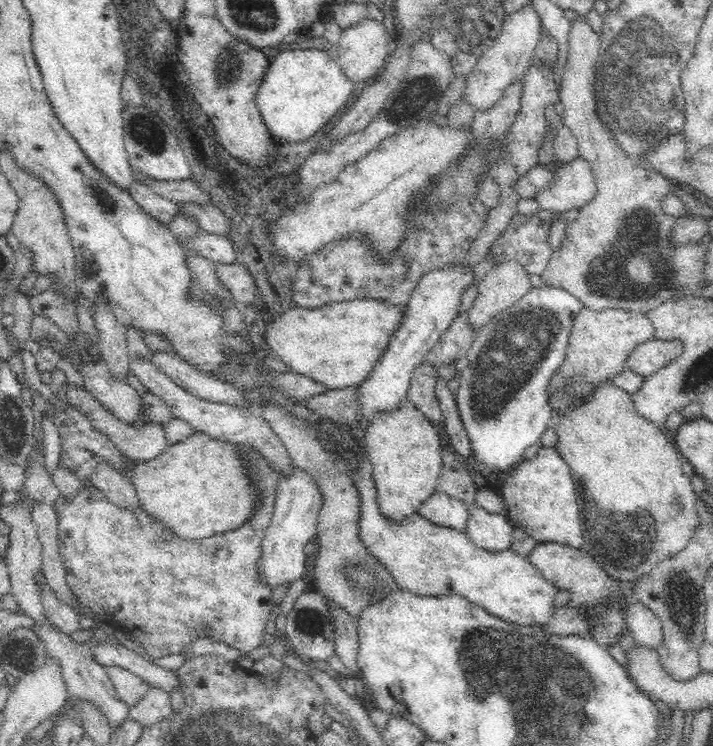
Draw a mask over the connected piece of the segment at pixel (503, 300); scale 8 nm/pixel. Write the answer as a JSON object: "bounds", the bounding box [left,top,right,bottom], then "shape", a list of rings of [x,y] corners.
{"bounds":[469,257,532,330],"shape":[[[513,257],[496,262],[494,268],[477,283],[478,298],[469,309],[470,321],[477,330],[497,313],[510,307],[514,300],[526,295],[532,287],[530,273],[522,262]]]}

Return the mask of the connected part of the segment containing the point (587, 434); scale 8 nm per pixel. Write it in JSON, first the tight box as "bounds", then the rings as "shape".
{"bounds":[550,377,697,580],"shape":[[[608,377],[599,381],[595,388],[590,392],[582,392],[580,396],[574,396],[574,400],[570,404],[566,404],[566,408],[560,408],[554,413],[554,418],[550,424],[556,432],[556,442],[554,443],[554,451],[570,468],[572,468],[572,479],[574,479],[574,488],[576,489],[576,500],[579,508],[579,517],[581,518],[581,526],[583,530],[583,546],[582,548],[594,557],[594,560],[610,573],[610,576],[616,577],[618,580],[636,580],[636,578],[650,572],[652,566],[662,560],[664,556],[670,556],[672,552],[678,552],[688,538],[692,536],[694,528],[696,528],[697,517],[695,516],[694,502],[696,495],[692,492],[690,479],[680,469],[681,456],[678,454],[676,447],[671,442],[671,438],[667,431],[654,424],[652,420],[648,420],[637,411],[636,400],[633,399],[632,392],[626,392],[622,386],[616,385],[613,379]]]}

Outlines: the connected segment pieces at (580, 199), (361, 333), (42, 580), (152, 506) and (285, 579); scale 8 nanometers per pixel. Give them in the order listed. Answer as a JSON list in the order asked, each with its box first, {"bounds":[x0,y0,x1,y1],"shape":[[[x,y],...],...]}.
[{"bounds":[536,157,597,214],"shape":[[[578,157],[555,171],[554,184],[540,191],[536,198],[539,209],[561,214],[573,208],[579,209],[594,198],[597,182],[588,160]]]},{"bounds":[266,297,408,389],"shape":[[[376,297],[331,301],[329,304],[310,309],[295,307],[266,326],[266,340],[269,348],[274,352],[273,358],[281,359],[290,365],[293,373],[304,374],[316,381],[328,383],[330,389],[340,389],[362,384],[370,378],[378,362],[389,350],[390,343],[400,330],[401,324],[406,320],[406,312],[408,312],[408,302],[400,305]]]},{"bounds":[32,567,79,635],"shape":[[[43,567],[36,568],[32,579],[38,587],[38,595],[42,603],[42,610],[45,616],[64,634],[74,635],[78,631],[79,615],[76,609],[68,604],[64,604],[62,600],[58,598],[58,595],[51,589],[48,584],[47,578]]]},{"bounds":[129,431,265,539],"shape":[[[194,431],[180,442],[167,444],[158,456],[134,463],[129,477],[138,502],[146,512],[168,523],[182,538],[201,539],[237,531],[250,524],[265,506],[265,489],[261,488],[261,481],[253,472],[253,461],[249,460],[248,452],[240,445],[215,439],[202,431]]]},{"bounds":[250,468,322,590],"shape":[[[299,468],[288,478],[280,478],[274,486],[274,502],[272,504],[272,517],[270,523],[266,527],[264,536],[260,540],[258,546],[258,560],[254,562],[254,568],[251,569],[250,579],[254,579],[254,583],[258,583],[263,587],[272,590],[280,587],[288,587],[290,583],[297,578],[304,576],[306,571],[306,557],[304,554],[304,546],[317,534],[317,524],[319,520],[320,504],[322,497],[320,492],[316,490],[316,486],[310,483],[310,477],[304,474]]]}]

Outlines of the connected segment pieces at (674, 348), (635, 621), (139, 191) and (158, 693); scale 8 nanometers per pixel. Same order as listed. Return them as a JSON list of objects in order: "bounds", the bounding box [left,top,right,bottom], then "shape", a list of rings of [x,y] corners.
[{"bounds":[624,337,682,377],"shape":[[[653,337],[632,348],[624,360],[624,367],[648,377],[660,368],[665,368],[671,360],[680,356],[680,352],[682,352],[682,341]]]},{"bounds":[628,599,663,651],"shape":[[[634,599],[628,614],[629,632],[640,647],[650,651],[661,648],[663,643],[663,626],[658,615],[643,602]]]},{"bounds":[127,180,177,225],"shape":[[[133,180],[127,189],[138,206],[156,220],[169,225],[177,216],[176,203],[154,194],[146,185]]]},{"bounds":[130,687,176,726],"shape":[[[152,687],[138,704],[130,707],[130,717],[146,726],[168,723],[176,715],[173,707],[171,693]]]}]

